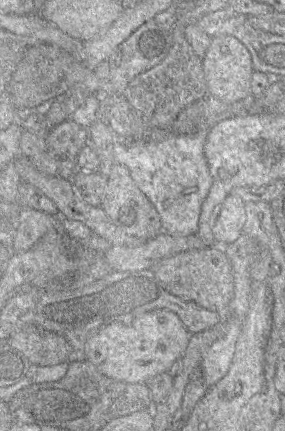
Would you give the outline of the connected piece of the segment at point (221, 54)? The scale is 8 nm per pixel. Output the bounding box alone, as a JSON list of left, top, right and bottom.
[202,35,254,104]

